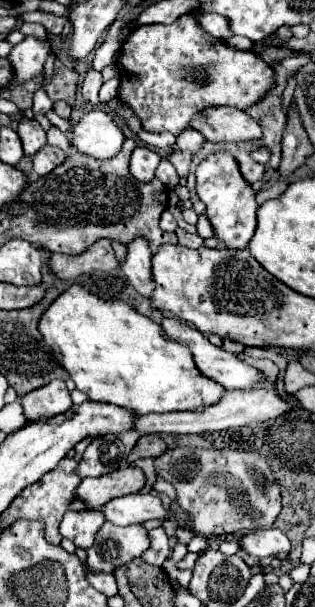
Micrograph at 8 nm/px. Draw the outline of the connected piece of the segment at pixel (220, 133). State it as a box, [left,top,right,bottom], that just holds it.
[192,106,262,142]

